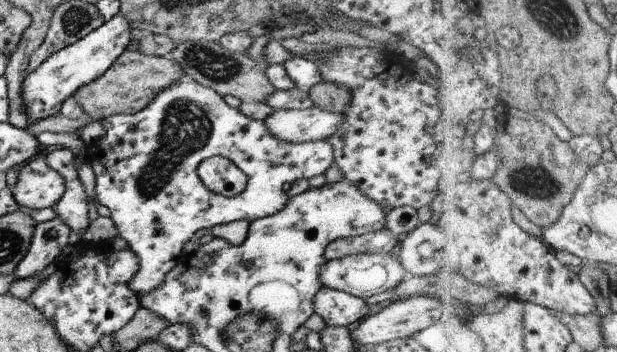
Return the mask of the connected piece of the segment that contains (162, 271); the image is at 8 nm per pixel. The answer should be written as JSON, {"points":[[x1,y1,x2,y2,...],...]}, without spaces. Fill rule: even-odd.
{"points":[[185,74,169,83,141,109,130,115,109,115,99,120,103,134,95,143,97,153,88,158,94,172,95,197,109,210,118,235,138,258,137,272,128,287,139,296,153,290,164,279,166,272,183,257,181,248,200,228,211,228,231,221,254,221,279,212,287,202,281,190,285,182,324,174,334,161,332,146,327,139,304,143,284,143,266,131,263,121,244,117,211,88,203,86],[211,155,219,155,239,166,247,177,245,189,234,197,224,197,205,188,197,176,199,162]]}

